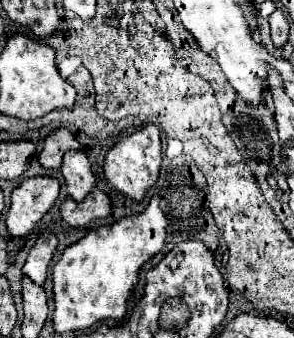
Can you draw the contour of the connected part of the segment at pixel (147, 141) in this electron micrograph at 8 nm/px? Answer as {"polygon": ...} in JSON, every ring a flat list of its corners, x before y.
{"polygon":[[145,125,141,131,123,137,105,157,105,177,109,179,109,183,123,195,141,201,145,197,145,193,155,185,155,181,159,179,159,171,161,171,161,139,159,139,159,129,155,125]]}

